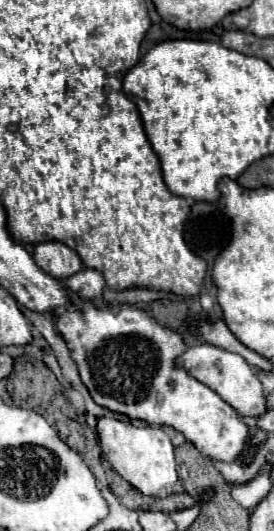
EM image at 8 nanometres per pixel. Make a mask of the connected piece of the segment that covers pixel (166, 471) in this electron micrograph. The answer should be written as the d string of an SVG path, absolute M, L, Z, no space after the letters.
M99 418L97 434L107 462L139 492L165 498L177 484L177 462L169 436L159 426L135 426L119 418Z

